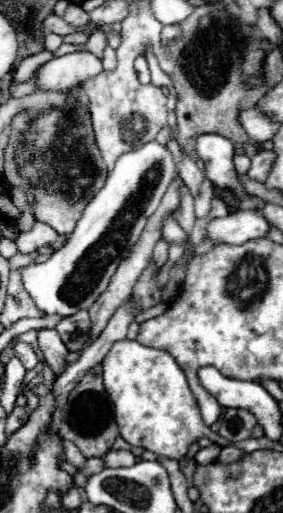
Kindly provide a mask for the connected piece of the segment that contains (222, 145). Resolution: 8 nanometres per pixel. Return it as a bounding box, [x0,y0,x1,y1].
[197,134,249,200]

